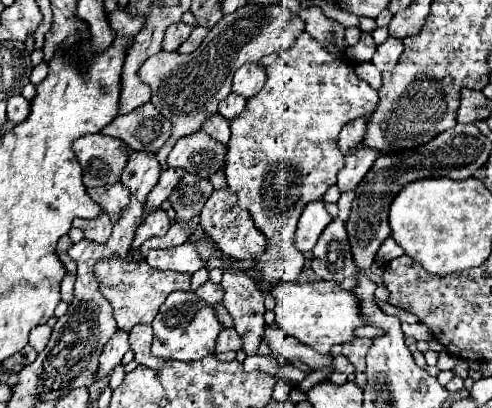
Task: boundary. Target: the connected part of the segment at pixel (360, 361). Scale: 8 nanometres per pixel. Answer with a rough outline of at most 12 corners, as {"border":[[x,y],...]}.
{"border":[[370,338],[342,344],[342,354],[356,366],[356,384],[366,386],[364,356]]}

